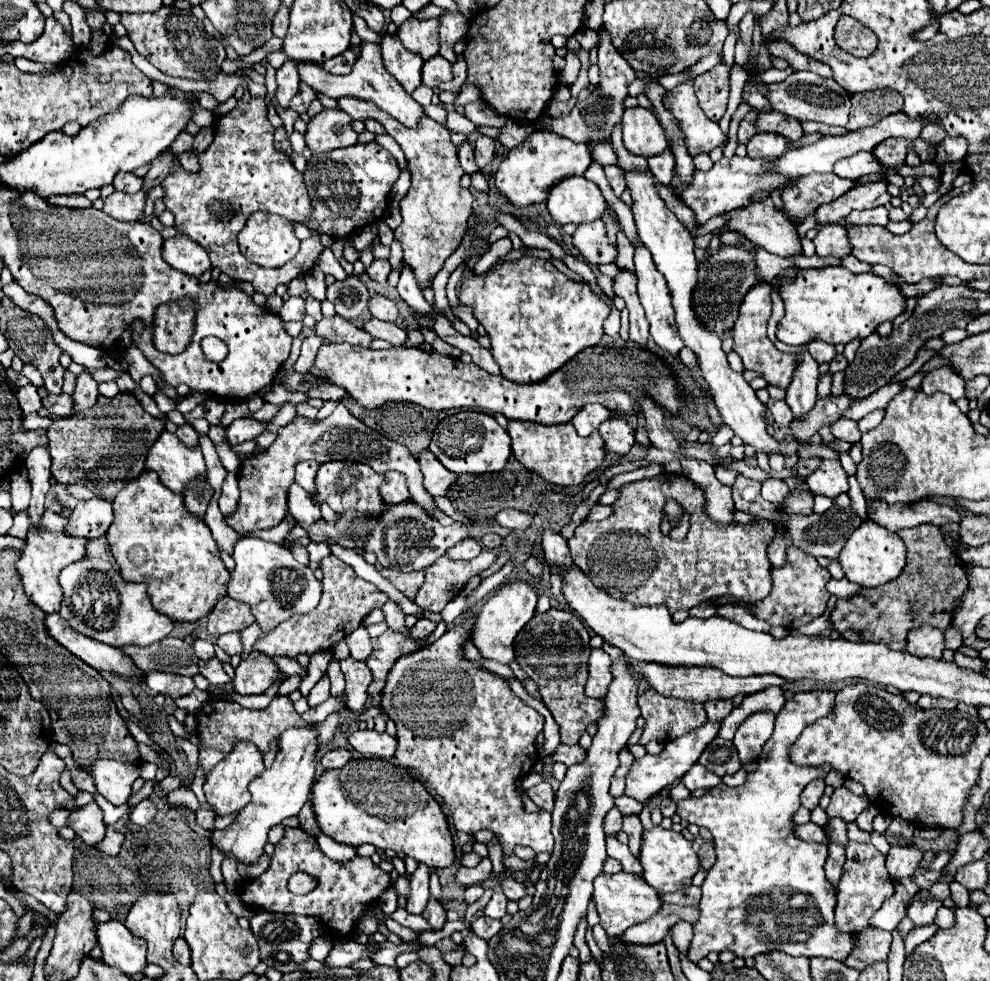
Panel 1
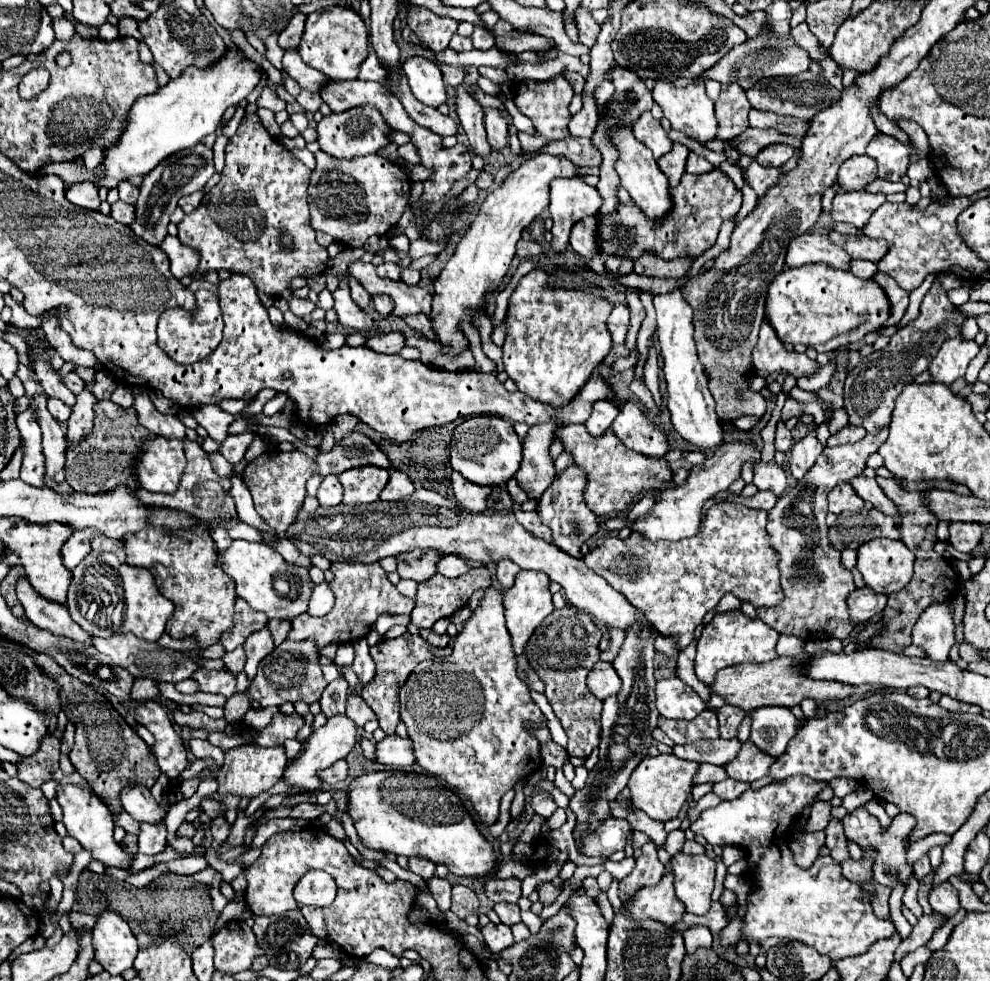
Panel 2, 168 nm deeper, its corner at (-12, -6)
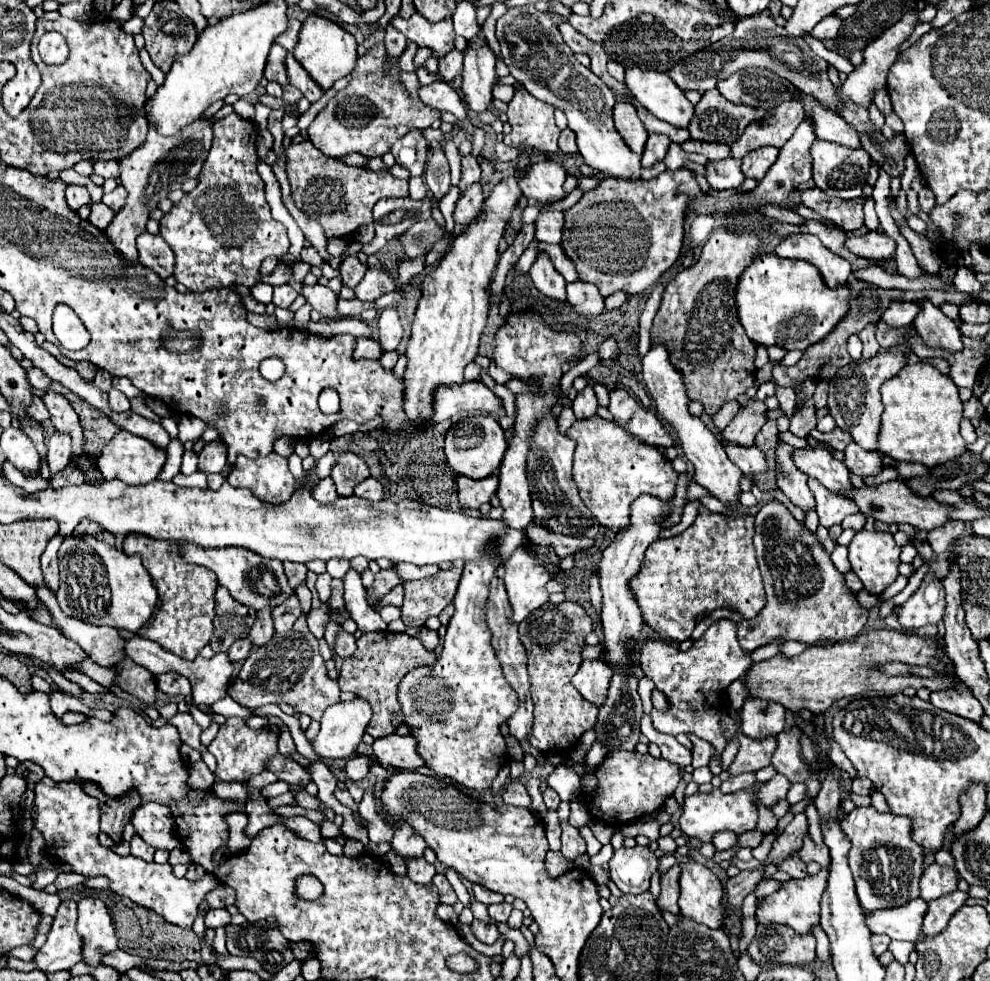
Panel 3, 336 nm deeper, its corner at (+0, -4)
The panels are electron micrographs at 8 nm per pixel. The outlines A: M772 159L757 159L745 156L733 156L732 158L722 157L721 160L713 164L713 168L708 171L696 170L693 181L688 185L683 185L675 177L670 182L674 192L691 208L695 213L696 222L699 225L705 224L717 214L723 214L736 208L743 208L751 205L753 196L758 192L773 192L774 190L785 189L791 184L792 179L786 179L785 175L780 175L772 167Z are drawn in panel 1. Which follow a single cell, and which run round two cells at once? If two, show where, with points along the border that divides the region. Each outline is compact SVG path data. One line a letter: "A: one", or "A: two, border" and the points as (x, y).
A: one

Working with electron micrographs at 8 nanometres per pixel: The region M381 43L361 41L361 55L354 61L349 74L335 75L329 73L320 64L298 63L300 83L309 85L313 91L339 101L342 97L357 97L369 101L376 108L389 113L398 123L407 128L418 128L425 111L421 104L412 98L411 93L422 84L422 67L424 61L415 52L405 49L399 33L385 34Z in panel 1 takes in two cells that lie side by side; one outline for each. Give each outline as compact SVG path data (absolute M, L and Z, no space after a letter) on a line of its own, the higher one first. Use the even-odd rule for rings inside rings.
M399 33L385 34L380 41L380 48L384 68L390 72L394 79L412 93L422 84L422 67L424 61L415 52L405 49Z
M363 40L360 43L361 55L354 61L354 66L349 74L335 75L327 72L320 64L298 63L300 83L307 84L313 88L313 91L337 101L342 97L357 97L359 100L369 101L376 108L389 113L405 127L418 128L419 121L425 114L423 106L417 103L411 93L406 92L405 88L402 88L402 85L384 68L380 44Z

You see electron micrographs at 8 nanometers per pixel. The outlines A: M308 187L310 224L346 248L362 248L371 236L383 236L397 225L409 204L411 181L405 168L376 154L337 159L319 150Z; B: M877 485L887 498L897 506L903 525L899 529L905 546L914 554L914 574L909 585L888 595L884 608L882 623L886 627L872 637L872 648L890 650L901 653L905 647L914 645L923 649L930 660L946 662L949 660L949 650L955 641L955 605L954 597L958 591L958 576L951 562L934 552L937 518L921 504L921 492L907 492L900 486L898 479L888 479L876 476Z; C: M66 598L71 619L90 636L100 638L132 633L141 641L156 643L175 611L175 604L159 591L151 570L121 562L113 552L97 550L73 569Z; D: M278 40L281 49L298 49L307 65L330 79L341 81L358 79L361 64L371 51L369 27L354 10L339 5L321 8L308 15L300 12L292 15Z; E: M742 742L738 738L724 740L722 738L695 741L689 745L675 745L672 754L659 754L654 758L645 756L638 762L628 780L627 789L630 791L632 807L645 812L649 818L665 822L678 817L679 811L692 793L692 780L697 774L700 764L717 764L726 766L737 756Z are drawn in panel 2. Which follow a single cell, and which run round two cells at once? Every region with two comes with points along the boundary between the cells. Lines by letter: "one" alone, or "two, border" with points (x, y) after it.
A: one
B: two, border (953, 597), (931, 603), (918, 616), (911, 631), (912, 644)
C: one
D: two, border (307, 15), (303, 32), (298, 48)
E: two, border (672, 752), (680, 758), (695, 761), (699, 765)

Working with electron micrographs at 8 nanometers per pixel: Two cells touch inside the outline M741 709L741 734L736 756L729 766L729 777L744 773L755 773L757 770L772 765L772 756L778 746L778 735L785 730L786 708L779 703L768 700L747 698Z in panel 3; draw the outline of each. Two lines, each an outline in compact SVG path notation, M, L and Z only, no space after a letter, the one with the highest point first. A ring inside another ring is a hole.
M747 698L741 709L741 732L753 740L778 737L785 730L786 708L768 700Z
M739 736L739 748L729 766L729 777L744 773L755 773L757 770L772 765L772 756L778 746L778 739L770 737L764 740L753 740L750 736Z

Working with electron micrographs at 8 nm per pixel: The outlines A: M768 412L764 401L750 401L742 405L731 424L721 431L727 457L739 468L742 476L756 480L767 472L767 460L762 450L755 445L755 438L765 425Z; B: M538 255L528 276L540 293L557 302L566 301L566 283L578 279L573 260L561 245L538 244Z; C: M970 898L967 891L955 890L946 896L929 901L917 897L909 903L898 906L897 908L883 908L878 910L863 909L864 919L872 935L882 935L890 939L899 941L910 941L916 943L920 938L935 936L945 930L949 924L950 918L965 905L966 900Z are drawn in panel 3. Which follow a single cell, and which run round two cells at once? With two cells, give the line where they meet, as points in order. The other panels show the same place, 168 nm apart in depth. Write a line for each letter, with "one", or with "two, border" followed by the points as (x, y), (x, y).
A: two, border (724, 443), (734, 443), (741, 447), (754, 446)
B: two, border (539, 253), (543, 250), (547, 254), (553, 267), (566, 282)
C: two, border (928, 903), (920, 925), (919, 935), (921, 937)

